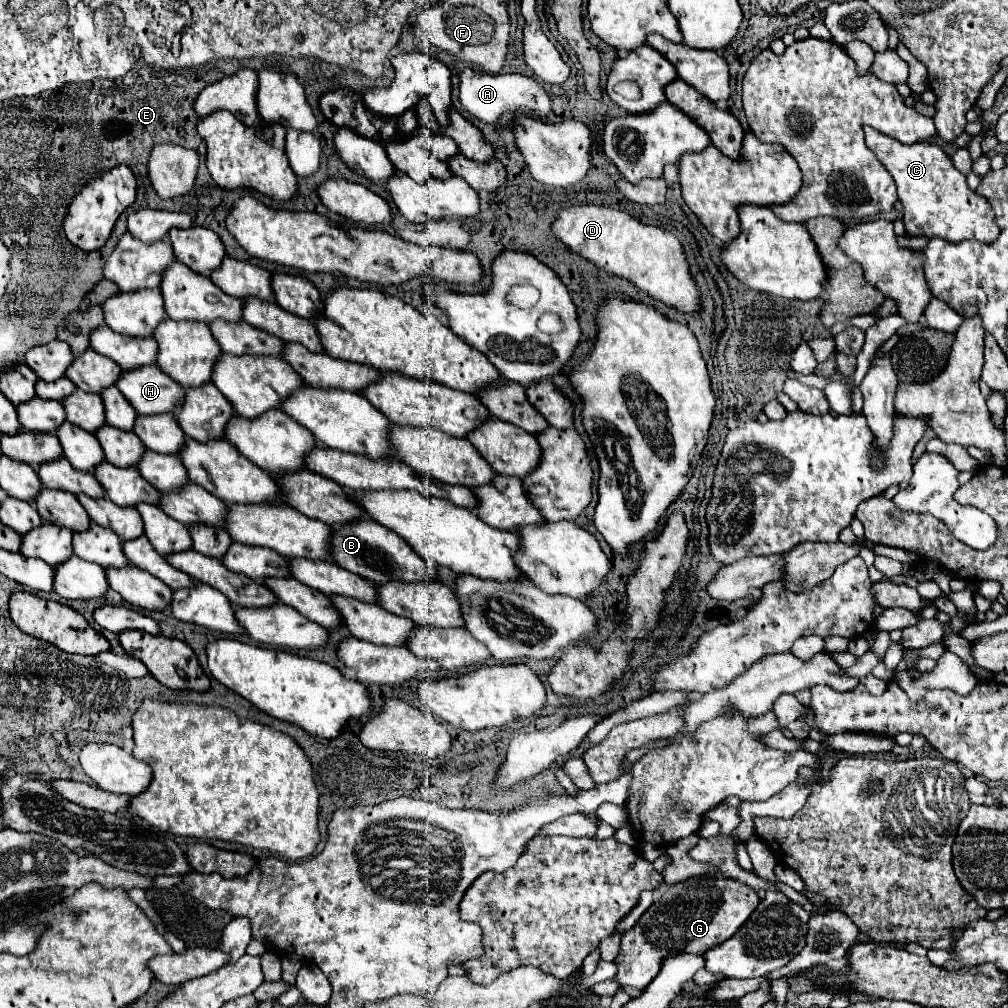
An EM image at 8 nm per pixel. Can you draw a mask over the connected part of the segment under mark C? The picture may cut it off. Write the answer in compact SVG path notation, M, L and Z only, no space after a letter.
M865 126L865 142L897 184L907 236L939 236L947 242L979 240L985 244L999 236L999 226L991 206L969 190L965 176L955 170L951 158L937 144L915 142L905 146L869 126Z

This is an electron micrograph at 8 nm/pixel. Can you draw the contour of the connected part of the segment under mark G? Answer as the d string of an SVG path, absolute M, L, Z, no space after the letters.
M693 876L667 886L659 900L655 900L637 920L637 924L621 936L621 948L615 960L619 972L615 980L621 986L645 990L661 970L667 956L685 952L703 956L713 946L729 940L753 914L757 904L757 894L747 884L731 878Z

